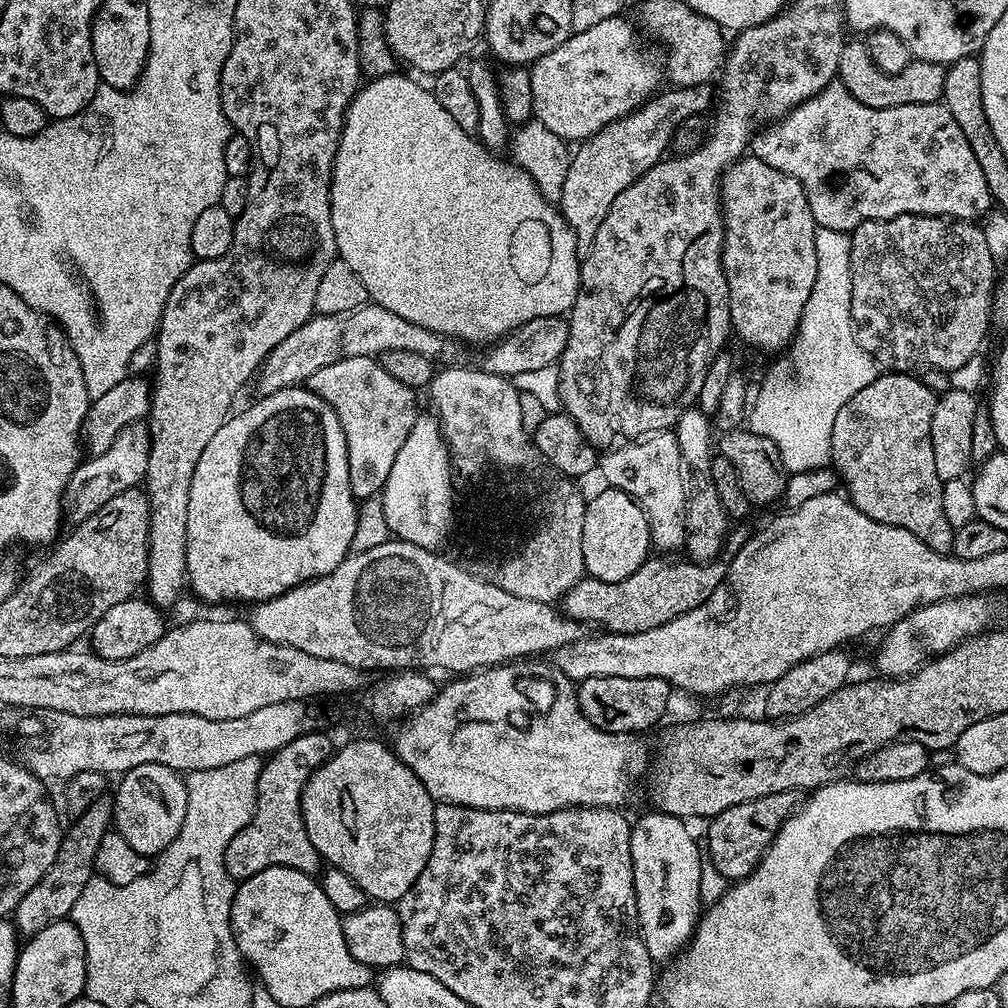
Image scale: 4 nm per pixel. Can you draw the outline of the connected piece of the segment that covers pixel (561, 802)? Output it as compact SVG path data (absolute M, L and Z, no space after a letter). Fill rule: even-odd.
M517 658L511 662L505 662L503 664L498 664L490 668L481 668L477 671L470 672L467 674L457 675L455 678L449 679L452 680L448 685L441 687L437 691L436 695L433 696L432 701L428 704L425 704L423 708L419 709L407 721L408 725L401 730L400 733L396 736L396 744L394 743L394 751L396 757L402 761L406 766L410 766L410 770L414 770L414 774L422 782L422 786L426 786L426 790L432 795L433 800L437 802L443 802L445 804L461 804L467 808L485 808L486 810L510 810L511 812L529 812L535 816L541 816L547 812L557 812L563 808L615 808L619 809L620 804L624 804L628 800L628 795L632 792L632 779L635 776L638 776L642 772L642 768L650 762L650 748L647 748L643 744L641 737L639 735L630 733L630 732L607 732L602 730L598 726L594 726L594 722L590 722L584 717L580 712L580 707L578 706L578 698L576 697L576 684L570 678L566 678L566 674L562 674L551 662L545 662L544 664L540 658Z

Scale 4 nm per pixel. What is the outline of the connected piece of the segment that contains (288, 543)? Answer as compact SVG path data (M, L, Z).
M306 386L278 390L269 396L259 397L255 402L257 404L250 405L245 412L237 411L229 415L218 434L210 438L206 450L202 450L202 458L198 458L194 466L194 478L190 482L190 514L186 514L186 580L190 588L204 600L272 600L294 586L330 574L352 552L358 501L350 490L346 438L342 434L338 414L334 414L331 406L322 402L322 398L318 398L318 394Z

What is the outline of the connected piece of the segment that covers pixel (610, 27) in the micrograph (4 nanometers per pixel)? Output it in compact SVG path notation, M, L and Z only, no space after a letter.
M623 15L606 18L606 22L590 26L590 30L576 32L566 42L562 42L562 46L550 50L550 54L538 58L531 65L530 90L534 90L535 119L540 120L546 129L552 130L561 140L583 142L590 139L610 122L621 116L629 116L643 106L661 87L661 59L659 62L650 49L640 45L640 40L636 37L637 29L632 29L624 19Z

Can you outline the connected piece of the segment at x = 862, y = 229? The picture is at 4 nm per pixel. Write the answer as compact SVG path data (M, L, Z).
M902 214L898 218L889 220L871 220L862 222L851 232L852 245L850 246L850 282L852 283L852 324L856 327L856 341L870 354L881 369L888 372L915 373L917 370L935 370L949 374L966 365L970 359L978 356L979 348L983 346L988 336L992 319L992 294L998 279L998 263L990 254L986 244L986 235L979 223L970 220L949 220L942 216L919 216L918 214Z

